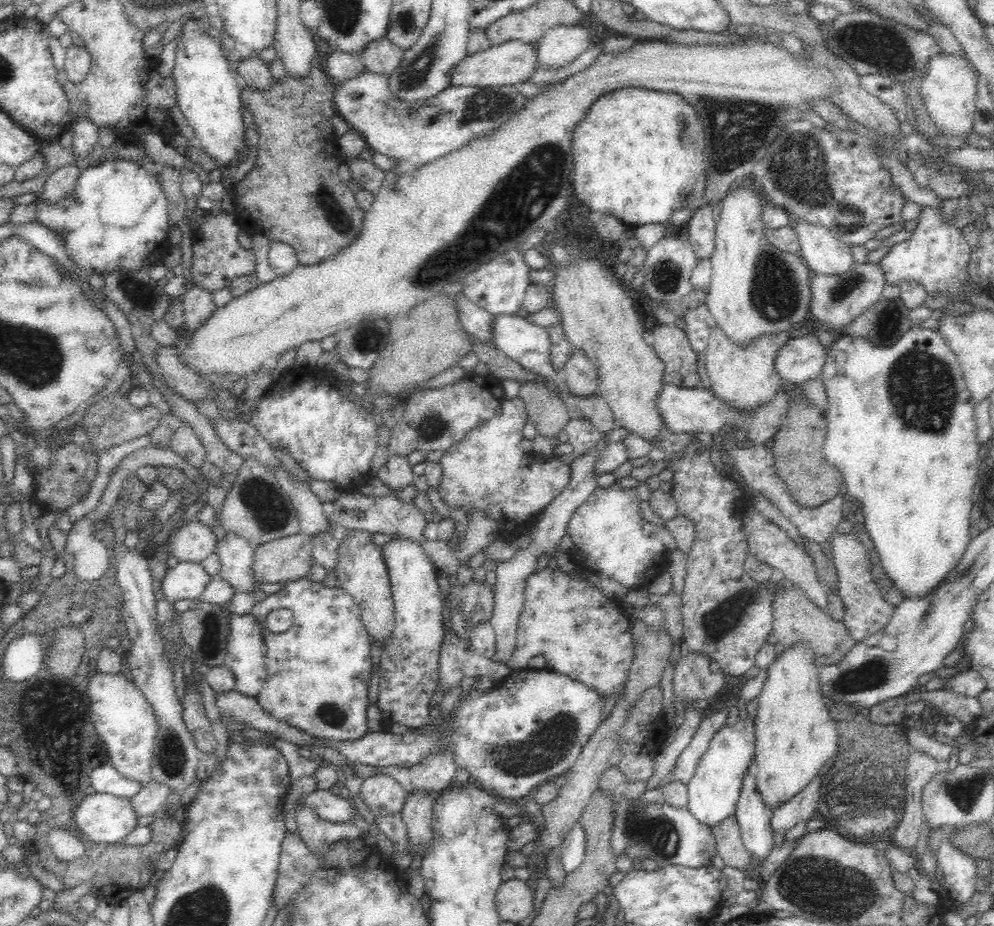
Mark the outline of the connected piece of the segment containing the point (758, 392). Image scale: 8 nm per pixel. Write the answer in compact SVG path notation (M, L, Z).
M717 327L710 334L708 347L704 351L705 369L709 374L714 395L724 400L729 406L733 406L733 410L745 412L752 412L758 406L770 402L783 381L782 377L776 373L774 362L778 350L789 339L789 332L780 332L780 334L760 336L750 344L737 344L724 333L724 330Z

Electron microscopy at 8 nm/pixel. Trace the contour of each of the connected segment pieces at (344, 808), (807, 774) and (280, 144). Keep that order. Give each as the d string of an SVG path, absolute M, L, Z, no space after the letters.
M317 789L312 794L306 794L302 798L302 807L310 808L320 819L335 824L352 824L351 817L355 812L355 807L348 800L332 794L328 789Z
M794 644L790 650L778 649L776 660L770 663L763 688L758 695L755 718L756 787L772 812L798 795L815 778L826 761L837 754L837 728L829 717L829 705L819 691L820 665L813 663L813 650L805 644Z
M313 62L306 79L294 79L287 74L284 82L272 82L266 92L256 92L247 85L241 86L240 90L242 108L248 107L252 111L254 123L259 128L259 140L253 168L231 188L235 198L232 211L246 233L262 234L292 246L300 265L318 265L336 256L342 247L358 238L363 228L365 212L358 206L355 193L346 185L347 181L337 173L340 162L337 162L339 154L332 118L338 114L332 100L333 86L333 78Z

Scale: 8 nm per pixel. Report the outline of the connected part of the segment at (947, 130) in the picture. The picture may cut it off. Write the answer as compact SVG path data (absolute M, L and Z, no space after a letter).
M945 52L932 56L927 74L921 80L919 95L939 132L948 138L959 138L972 133L973 116L976 110L977 77L976 68L967 57L952 56Z

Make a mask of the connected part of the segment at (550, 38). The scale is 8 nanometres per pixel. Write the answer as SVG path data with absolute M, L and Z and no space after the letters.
M556 25L536 42L540 66L562 68L590 45L590 33L582 25Z

